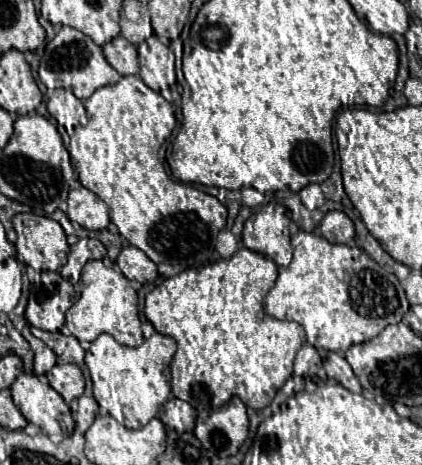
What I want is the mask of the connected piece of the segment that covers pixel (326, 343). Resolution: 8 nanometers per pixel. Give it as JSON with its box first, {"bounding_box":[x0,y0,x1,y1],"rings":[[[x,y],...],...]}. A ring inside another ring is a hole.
{"bounding_box":[264,231,402,353],"rings":[[[298,231],[296,235],[292,235],[292,247],[294,247],[294,259],[288,267],[280,267],[276,285],[264,299],[264,309],[270,317],[300,323],[306,329],[308,343],[314,345],[316,349],[344,353],[350,345],[370,341],[386,325],[398,323],[402,319],[402,309],[396,293],[398,279],[394,277],[394,273],[386,271],[374,259],[364,255],[362,249],[330,243],[322,235],[306,231]]]}

